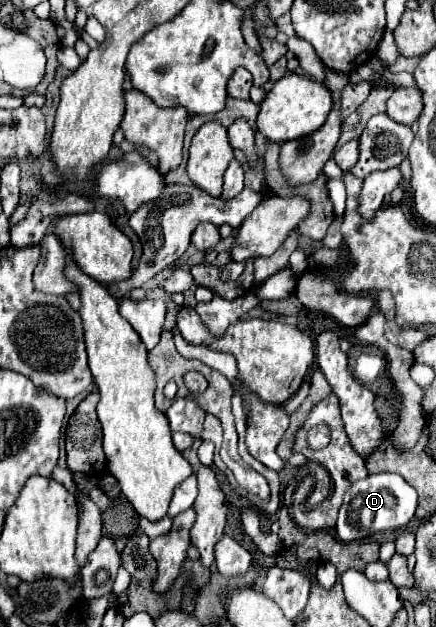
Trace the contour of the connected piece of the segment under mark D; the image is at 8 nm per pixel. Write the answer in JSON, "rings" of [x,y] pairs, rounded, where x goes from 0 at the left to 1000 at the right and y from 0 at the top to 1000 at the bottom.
{"rings":[[[846,756],[814,769],[796,785],[773,829],[773,855],[791,864],[837,858],[869,845],[906,845],[933,839],[956,813],[956,785],[915,756]]]}

